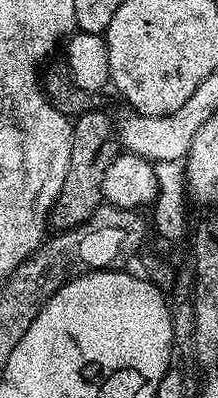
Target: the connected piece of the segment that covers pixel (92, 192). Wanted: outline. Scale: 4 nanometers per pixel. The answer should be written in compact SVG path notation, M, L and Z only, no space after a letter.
M94 109L91 113L82 113L73 122L72 159L68 159L68 175L64 175L64 187L50 212L50 225L55 230L74 229L84 223L104 204L102 188L104 175L108 175L108 166L120 152L116 136L116 121L106 113Z

